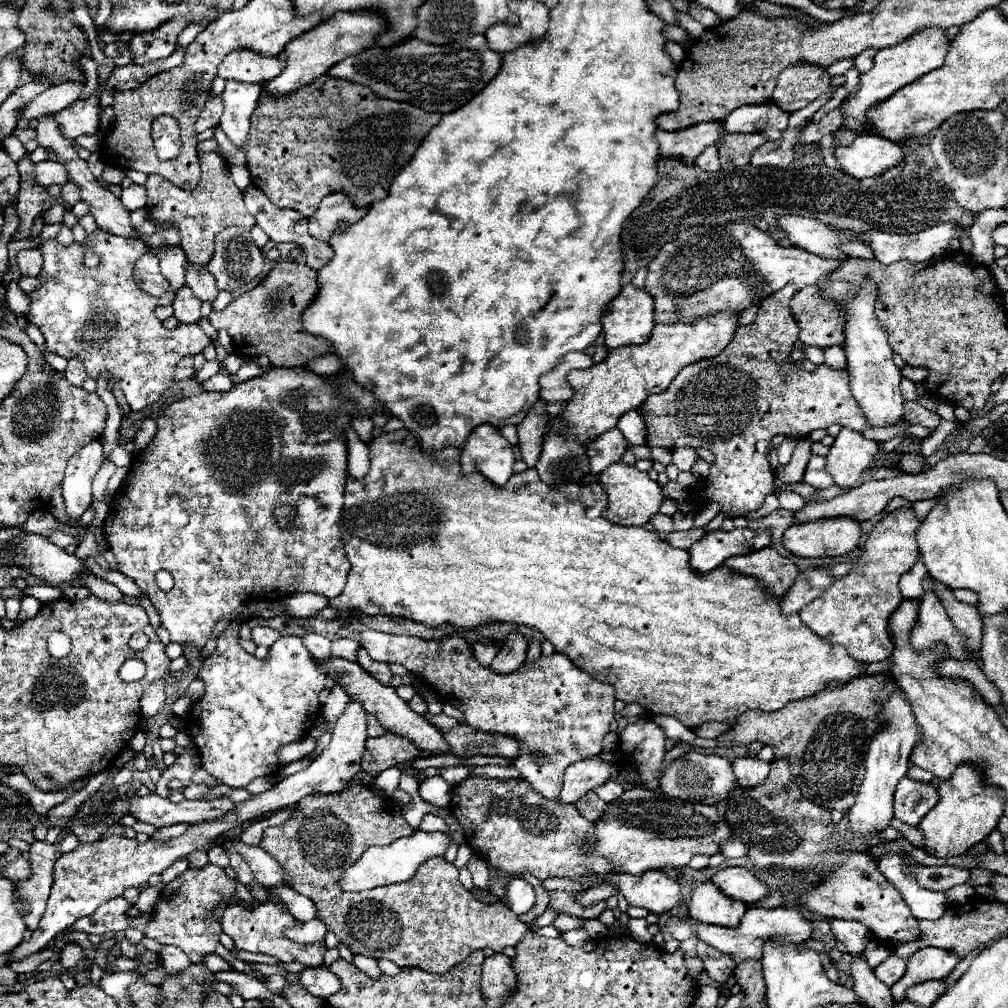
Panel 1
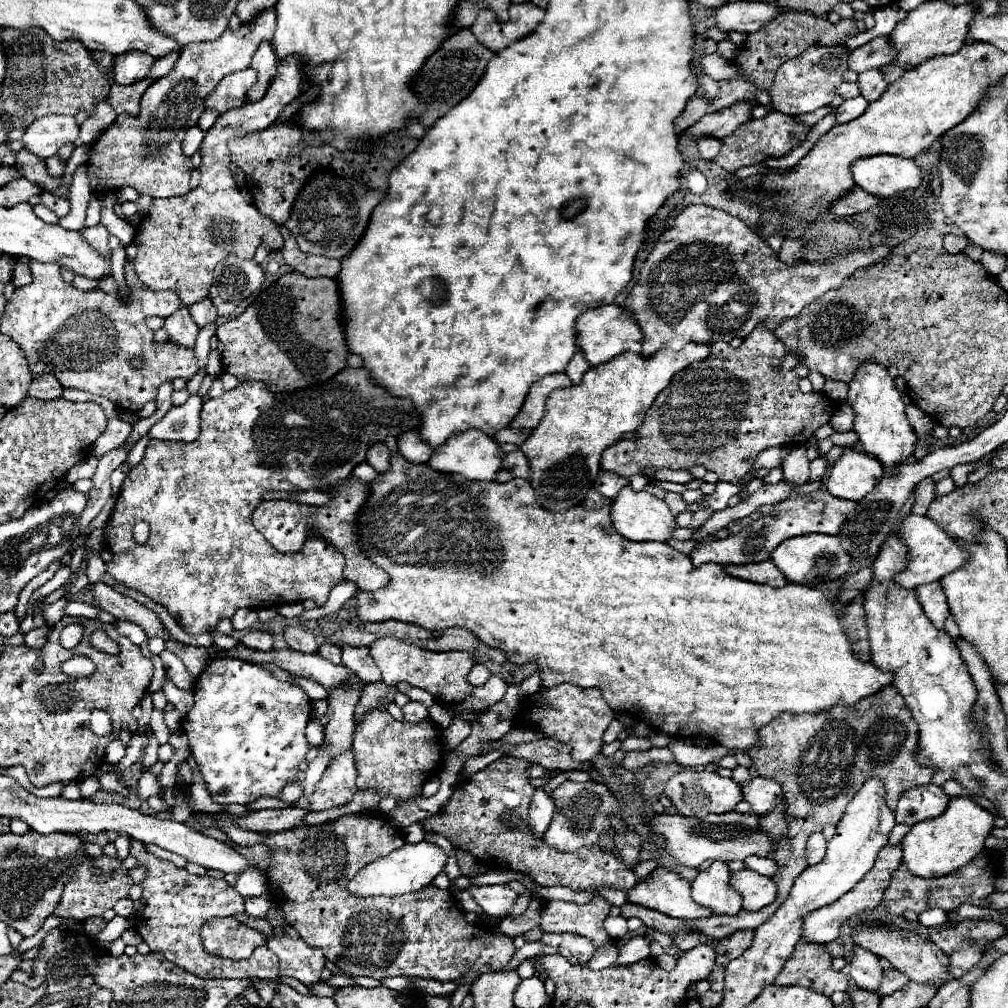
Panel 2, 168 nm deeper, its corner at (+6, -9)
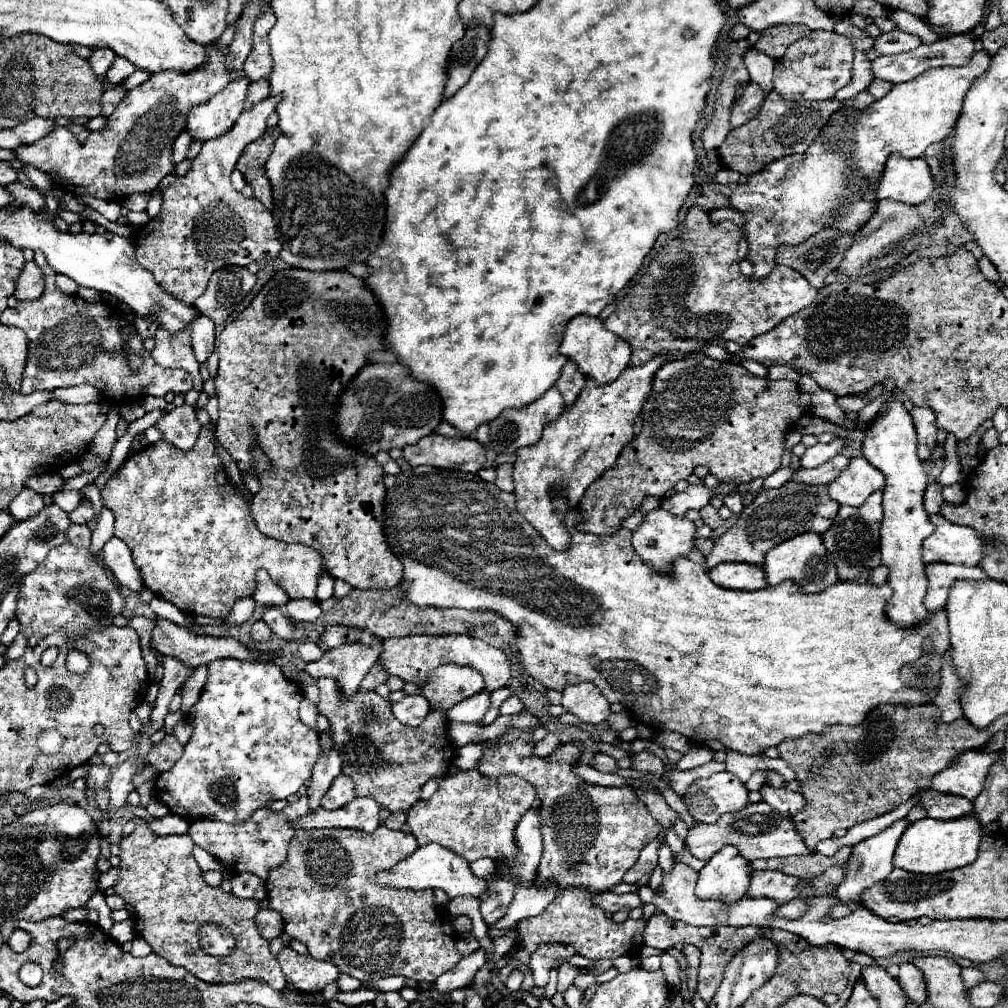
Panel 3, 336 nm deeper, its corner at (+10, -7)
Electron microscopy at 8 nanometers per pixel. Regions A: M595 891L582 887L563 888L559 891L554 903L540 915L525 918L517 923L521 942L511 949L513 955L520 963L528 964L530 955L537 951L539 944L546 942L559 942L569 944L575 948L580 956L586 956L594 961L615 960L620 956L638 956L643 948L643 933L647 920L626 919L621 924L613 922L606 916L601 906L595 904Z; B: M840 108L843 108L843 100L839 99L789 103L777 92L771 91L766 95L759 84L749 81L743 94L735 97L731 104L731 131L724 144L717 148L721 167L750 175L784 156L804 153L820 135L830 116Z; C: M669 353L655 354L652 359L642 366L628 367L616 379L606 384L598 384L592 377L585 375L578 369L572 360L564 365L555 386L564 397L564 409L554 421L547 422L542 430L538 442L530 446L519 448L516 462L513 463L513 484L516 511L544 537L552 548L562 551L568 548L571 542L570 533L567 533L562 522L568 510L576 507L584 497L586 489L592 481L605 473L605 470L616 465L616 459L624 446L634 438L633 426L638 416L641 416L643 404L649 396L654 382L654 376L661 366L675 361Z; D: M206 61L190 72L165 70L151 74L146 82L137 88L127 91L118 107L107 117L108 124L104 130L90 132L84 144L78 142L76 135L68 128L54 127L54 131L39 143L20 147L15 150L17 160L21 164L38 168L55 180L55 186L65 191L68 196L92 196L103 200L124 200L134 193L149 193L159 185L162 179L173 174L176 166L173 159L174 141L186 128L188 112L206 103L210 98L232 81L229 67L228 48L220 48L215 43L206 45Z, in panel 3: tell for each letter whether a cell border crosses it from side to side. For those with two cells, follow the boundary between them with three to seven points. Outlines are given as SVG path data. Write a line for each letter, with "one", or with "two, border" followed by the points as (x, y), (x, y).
A: one
B: two, border (766, 95), (757, 112), (748, 121), (731, 129)
C: two, border (585, 377), (583, 386), (576, 397), (569, 405), (565, 405)
D: one

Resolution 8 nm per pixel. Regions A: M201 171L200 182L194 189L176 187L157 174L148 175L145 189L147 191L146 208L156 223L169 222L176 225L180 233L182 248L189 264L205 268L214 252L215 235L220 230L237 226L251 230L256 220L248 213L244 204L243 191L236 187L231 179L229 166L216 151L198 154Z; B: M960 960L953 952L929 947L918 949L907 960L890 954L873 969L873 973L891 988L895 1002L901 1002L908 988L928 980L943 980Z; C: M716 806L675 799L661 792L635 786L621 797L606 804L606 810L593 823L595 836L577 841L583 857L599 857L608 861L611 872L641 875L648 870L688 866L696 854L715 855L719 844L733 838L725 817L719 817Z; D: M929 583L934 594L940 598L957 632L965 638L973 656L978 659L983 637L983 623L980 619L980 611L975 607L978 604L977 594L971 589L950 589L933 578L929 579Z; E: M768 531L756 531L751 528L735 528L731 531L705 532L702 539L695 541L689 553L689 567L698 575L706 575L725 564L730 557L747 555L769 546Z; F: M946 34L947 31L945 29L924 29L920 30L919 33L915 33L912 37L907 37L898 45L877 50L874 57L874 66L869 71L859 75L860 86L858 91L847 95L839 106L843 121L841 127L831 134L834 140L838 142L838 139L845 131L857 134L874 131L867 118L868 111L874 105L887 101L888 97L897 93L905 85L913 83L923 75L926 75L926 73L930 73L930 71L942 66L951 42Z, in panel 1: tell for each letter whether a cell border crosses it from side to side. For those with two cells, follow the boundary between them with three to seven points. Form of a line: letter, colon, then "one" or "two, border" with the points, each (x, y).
A: one
B: two, border (907, 960), (904, 972), (890, 987)
C: one
D: two, border (953, 590), (952, 593), (959, 600), (974, 606)
E: one
F: one

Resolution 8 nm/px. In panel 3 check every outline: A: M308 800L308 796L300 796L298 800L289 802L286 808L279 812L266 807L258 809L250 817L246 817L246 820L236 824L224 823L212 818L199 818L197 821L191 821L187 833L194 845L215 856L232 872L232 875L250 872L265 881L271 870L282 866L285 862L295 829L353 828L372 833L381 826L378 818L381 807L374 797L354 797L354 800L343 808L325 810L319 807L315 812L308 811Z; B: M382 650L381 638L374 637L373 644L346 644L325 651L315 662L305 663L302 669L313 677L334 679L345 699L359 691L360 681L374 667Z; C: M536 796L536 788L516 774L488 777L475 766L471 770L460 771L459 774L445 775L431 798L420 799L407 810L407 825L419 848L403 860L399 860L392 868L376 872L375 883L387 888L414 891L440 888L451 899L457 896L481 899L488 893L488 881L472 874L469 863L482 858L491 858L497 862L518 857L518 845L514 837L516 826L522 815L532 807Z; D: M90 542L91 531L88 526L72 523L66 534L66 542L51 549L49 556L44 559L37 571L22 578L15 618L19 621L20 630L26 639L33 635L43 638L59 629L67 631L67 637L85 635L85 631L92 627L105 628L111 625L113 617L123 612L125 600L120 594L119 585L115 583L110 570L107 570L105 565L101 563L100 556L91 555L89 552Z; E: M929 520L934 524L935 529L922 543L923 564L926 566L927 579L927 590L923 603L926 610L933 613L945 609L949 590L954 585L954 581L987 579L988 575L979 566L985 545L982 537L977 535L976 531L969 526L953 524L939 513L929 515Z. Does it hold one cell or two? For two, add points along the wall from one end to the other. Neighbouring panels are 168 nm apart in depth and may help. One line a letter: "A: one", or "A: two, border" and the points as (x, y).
A: two, border (308, 811), (295, 817), (289, 823), (295, 828)
B: one
C: two, border (419, 846), (431, 842), (439, 843), (460, 855), (468, 863)
D: one
E: two, border (978, 565), (934, 562), (926, 566)

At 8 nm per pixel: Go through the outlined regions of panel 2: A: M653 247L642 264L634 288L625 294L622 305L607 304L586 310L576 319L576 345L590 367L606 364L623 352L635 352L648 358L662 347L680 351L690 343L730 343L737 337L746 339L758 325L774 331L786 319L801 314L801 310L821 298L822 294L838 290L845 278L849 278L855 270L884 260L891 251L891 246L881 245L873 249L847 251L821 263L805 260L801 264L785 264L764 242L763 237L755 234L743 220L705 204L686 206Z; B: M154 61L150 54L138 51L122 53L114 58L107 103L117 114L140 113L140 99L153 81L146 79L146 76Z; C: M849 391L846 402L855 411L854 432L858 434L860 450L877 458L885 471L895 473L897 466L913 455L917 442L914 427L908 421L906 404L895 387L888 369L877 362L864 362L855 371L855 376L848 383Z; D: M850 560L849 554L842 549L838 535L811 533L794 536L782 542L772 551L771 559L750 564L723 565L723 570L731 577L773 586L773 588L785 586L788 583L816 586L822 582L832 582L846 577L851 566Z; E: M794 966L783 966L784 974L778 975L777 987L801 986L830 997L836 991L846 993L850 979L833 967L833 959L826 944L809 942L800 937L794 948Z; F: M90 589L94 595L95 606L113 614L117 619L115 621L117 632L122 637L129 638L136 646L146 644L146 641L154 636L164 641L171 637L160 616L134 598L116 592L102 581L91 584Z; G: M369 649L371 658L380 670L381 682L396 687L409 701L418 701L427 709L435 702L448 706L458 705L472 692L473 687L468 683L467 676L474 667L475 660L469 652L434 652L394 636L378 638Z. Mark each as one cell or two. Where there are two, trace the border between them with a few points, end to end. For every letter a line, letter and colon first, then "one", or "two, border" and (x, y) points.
A: two, border (622, 305), (641, 331), (641, 353)
B: two, border (145, 79), (142, 78), (128, 84), (112, 82)
C: one
D: two, border (771, 558), (771, 561), (788, 582)
E: one
F: two, border (117, 619), (124, 618), (136, 623), (148, 638)
G: two, border (396, 686), (402, 680), (407, 681), (416, 687), (429, 691), (435, 701)

